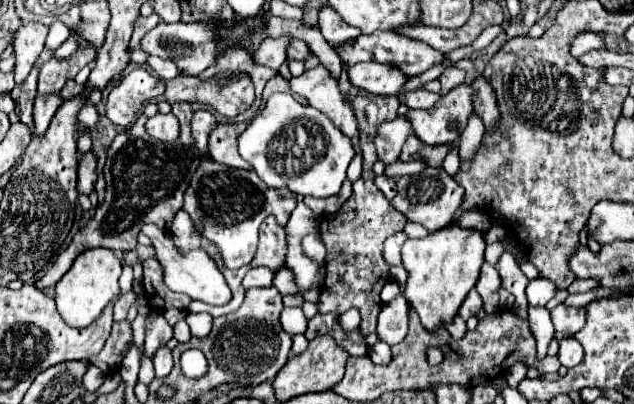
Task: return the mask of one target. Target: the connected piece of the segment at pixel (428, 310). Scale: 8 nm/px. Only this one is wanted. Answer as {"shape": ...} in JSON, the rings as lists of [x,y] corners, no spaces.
{"shape":[[[448,224],[438,232],[430,232],[422,240],[406,240],[402,248],[402,262],[408,270],[408,282],[404,286],[404,298],[418,312],[422,324],[428,330],[450,322],[456,316],[458,306],[466,294],[474,288],[480,268],[484,264],[484,234],[472,228],[458,228]]]}

